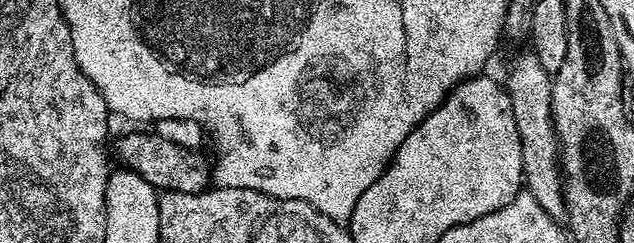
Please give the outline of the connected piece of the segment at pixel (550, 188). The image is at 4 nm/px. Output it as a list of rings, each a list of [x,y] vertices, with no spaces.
[[[531,52],[518,56],[509,70],[507,81],[511,108],[515,116],[515,128],[521,141],[521,159],[523,160],[523,182],[527,192],[543,204],[548,214],[561,216],[565,214],[565,192],[563,175],[559,165],[559,147],[557,134],[553,130],[553,113],[551,112],[552,77],[539,64]]]

